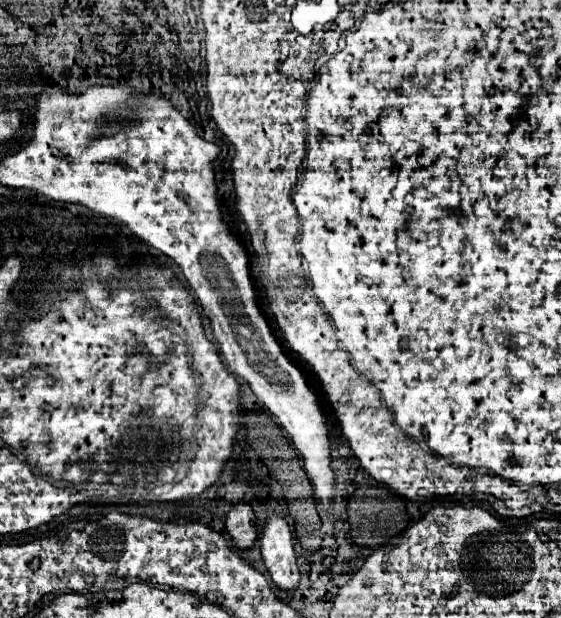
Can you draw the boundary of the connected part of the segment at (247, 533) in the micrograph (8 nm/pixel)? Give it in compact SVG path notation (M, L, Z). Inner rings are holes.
M240 502L234 506L234 510L226 518L226 532L232 536L238 548L248 550L254 546L258 538L258 528L256 528L256 516L250 504Z

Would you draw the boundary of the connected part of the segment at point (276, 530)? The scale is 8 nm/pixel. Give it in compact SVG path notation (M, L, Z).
M270 516L260 536L262 558L272 582L280 590L296 590L300 582L300 572L296 566L296 554L292 544L290 526L282 516Z

